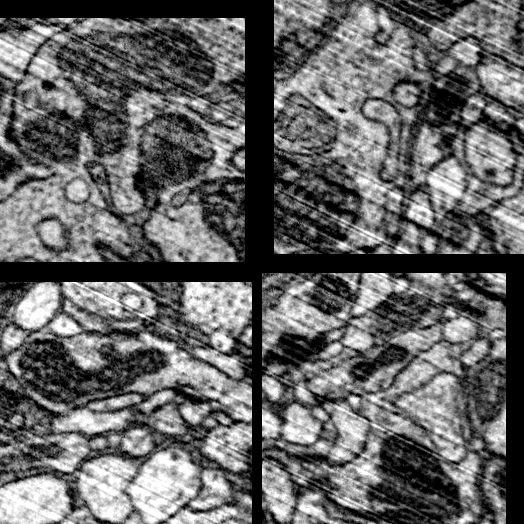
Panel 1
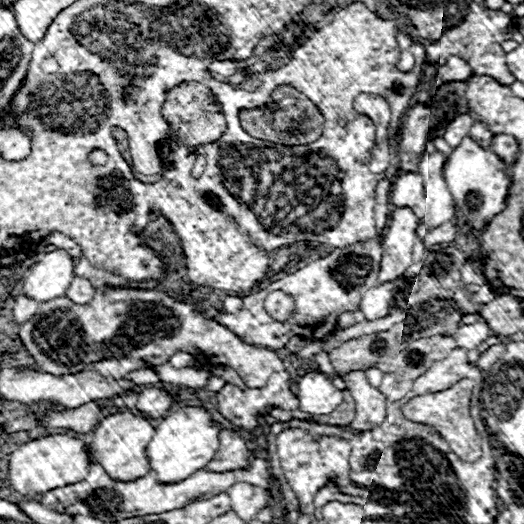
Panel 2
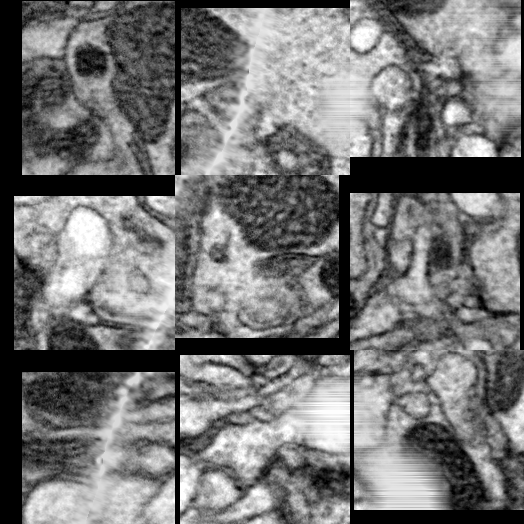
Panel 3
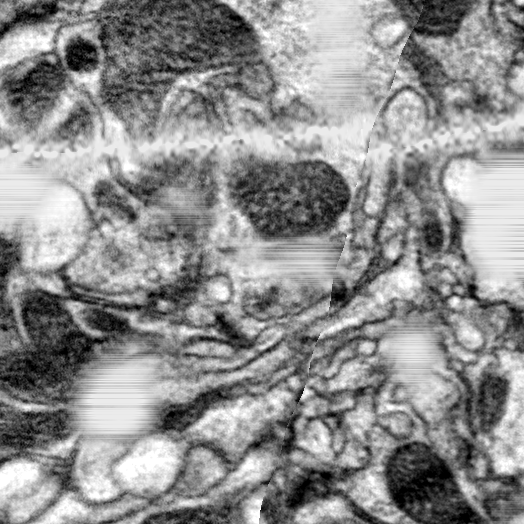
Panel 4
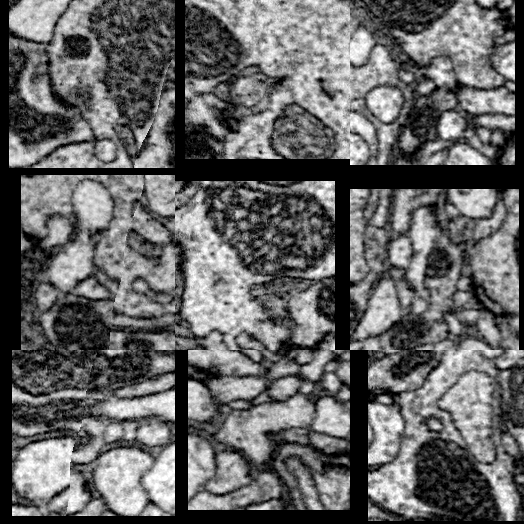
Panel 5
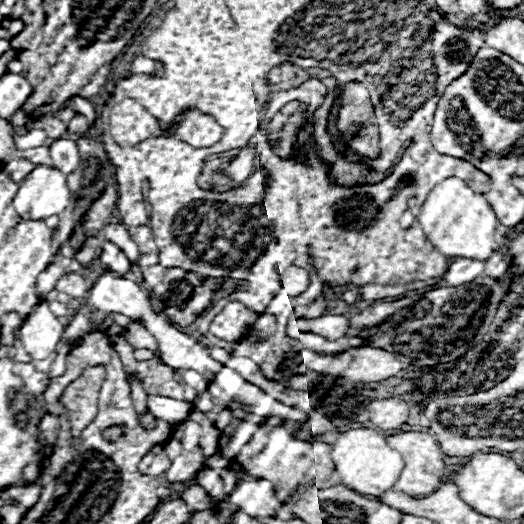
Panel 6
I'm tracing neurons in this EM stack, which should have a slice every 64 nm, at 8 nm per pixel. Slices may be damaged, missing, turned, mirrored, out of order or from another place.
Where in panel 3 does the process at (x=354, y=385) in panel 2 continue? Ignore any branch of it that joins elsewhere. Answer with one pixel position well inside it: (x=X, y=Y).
(x=373, y=403)

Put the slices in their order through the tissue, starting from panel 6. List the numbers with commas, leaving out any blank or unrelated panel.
6, 4, 3, 5, 1, 2

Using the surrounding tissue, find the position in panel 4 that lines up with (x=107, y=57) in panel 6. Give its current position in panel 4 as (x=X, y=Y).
(x=428, y=48)

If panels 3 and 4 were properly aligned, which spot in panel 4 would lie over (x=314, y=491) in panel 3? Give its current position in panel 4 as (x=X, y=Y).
(x=296, y=492)

